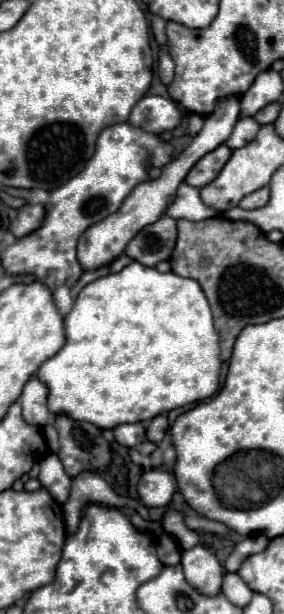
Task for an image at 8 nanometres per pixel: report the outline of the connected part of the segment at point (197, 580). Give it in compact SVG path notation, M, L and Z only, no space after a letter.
M197 545L189 551L183 551L181 565L187 583L191 583L191 587L195 587L201 595L215 597L221 593L223 567L217 561L215 553L211 553L207 547Z

